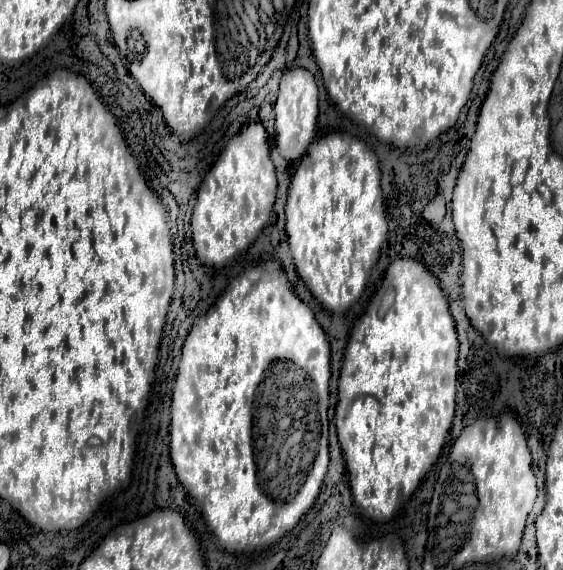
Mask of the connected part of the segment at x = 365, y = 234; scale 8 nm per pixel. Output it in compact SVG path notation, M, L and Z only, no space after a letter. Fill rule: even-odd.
M330 133L310 145L308 155L298 163L290 183L286 203L286 233L294 267L310 293L328 313L348 311L364 293L370 279L370 269L380 259L382 245L388 237L378 157L362 139L350 137L348 133Z

